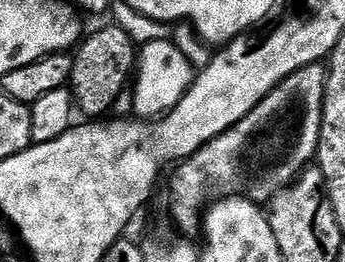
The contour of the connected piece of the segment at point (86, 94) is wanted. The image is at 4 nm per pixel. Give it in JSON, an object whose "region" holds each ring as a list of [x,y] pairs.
{"region":[[[108,24],[102,30],[93,30],[84,35],[71,54],[67,90],[72,101],[81,110],[93,114],[104,102],[112,100],[123,82],[125,70],[135,66],[135,43],[120,26]]]}

